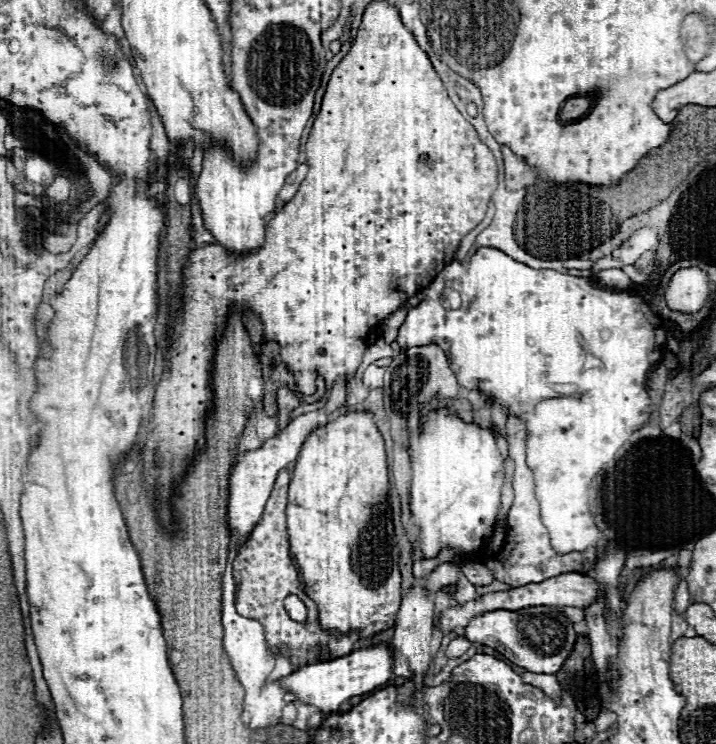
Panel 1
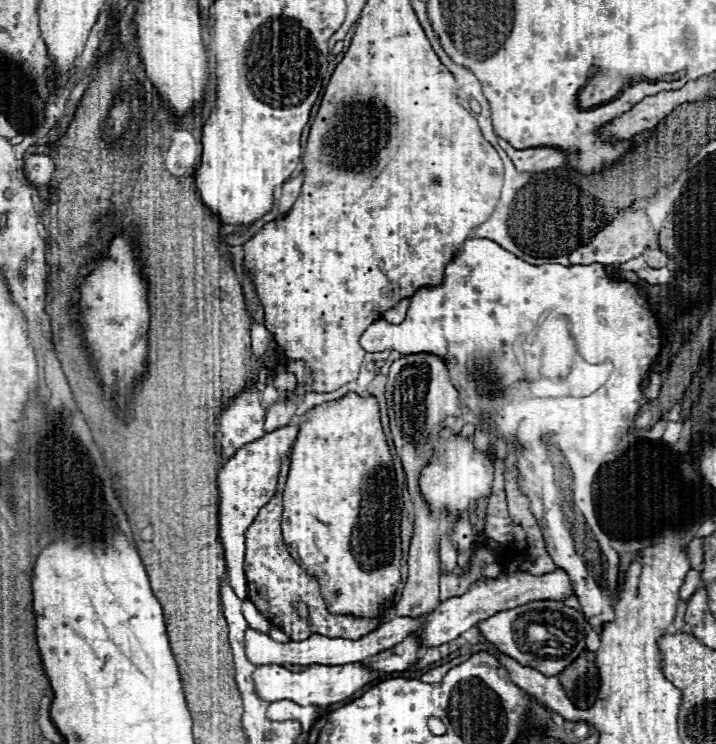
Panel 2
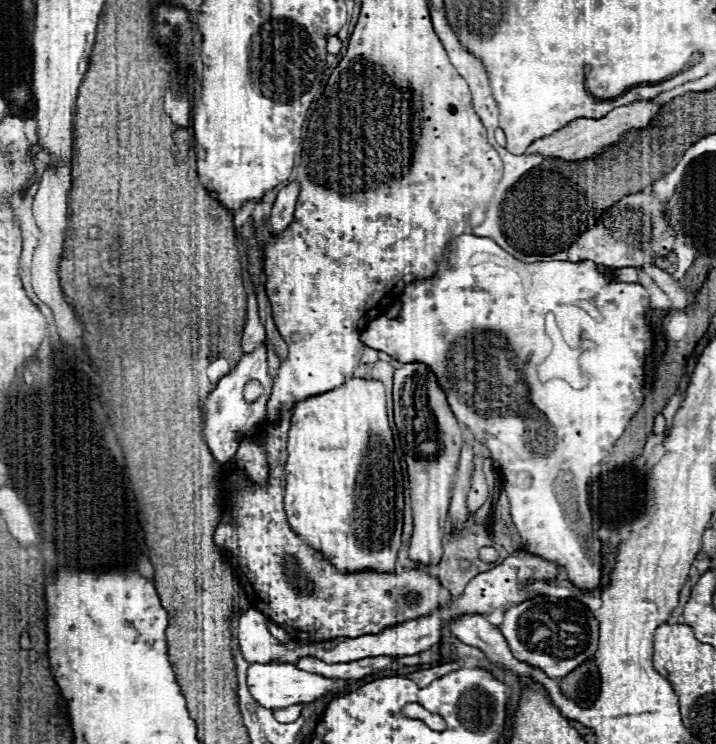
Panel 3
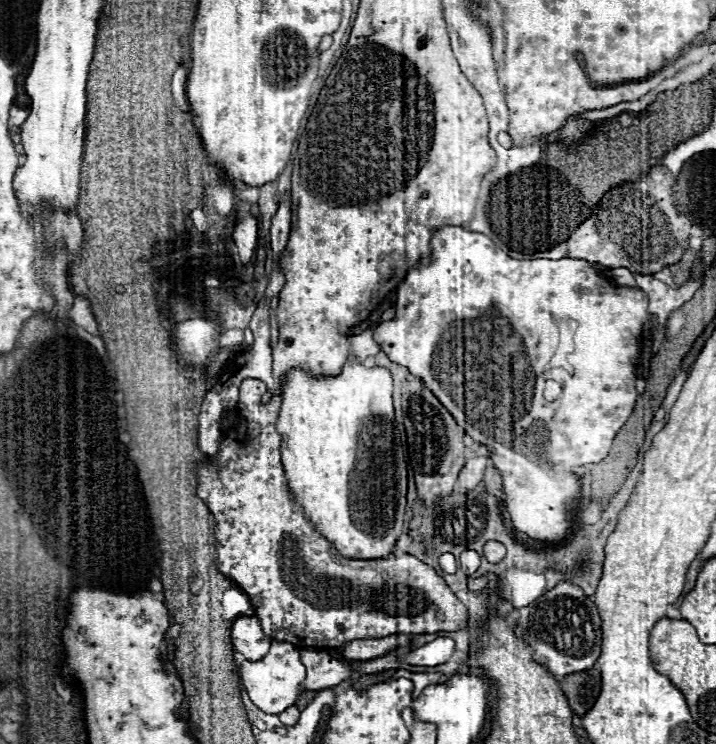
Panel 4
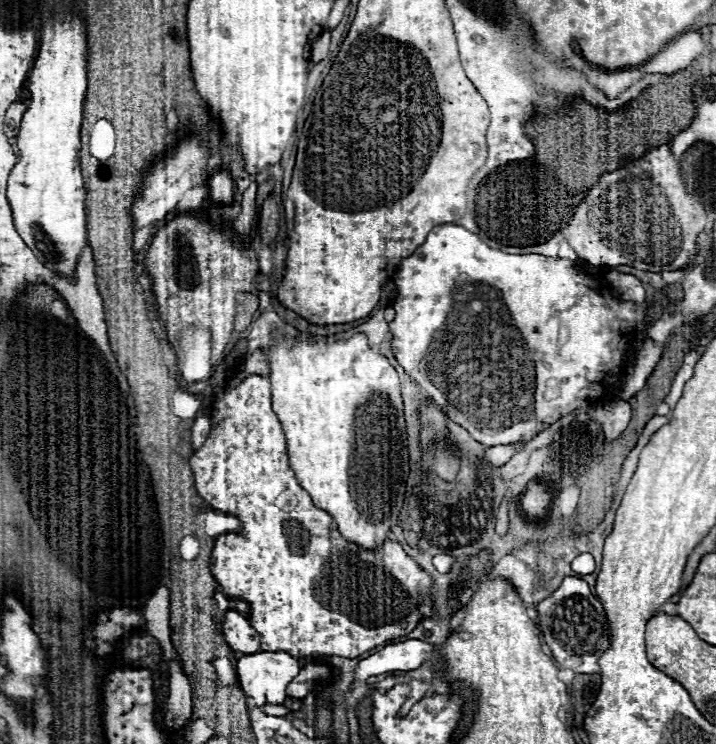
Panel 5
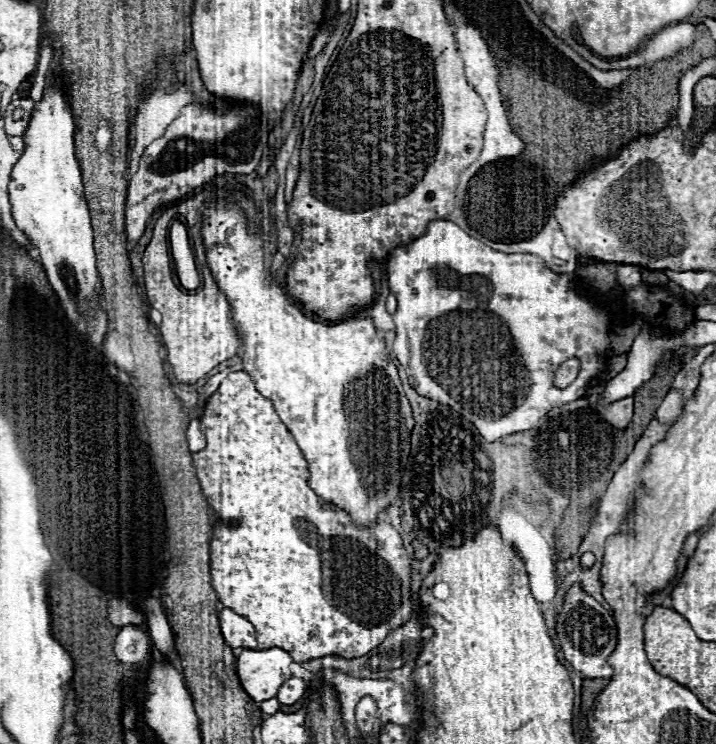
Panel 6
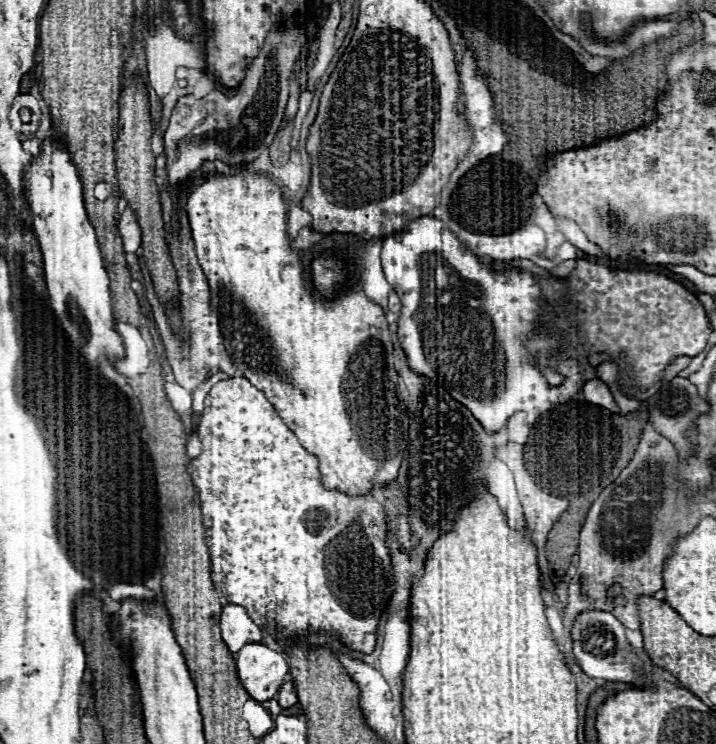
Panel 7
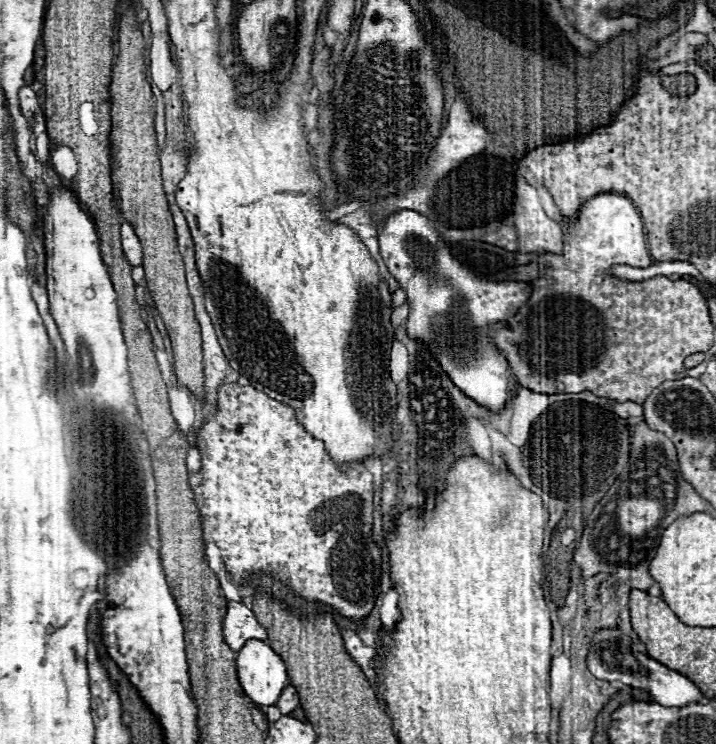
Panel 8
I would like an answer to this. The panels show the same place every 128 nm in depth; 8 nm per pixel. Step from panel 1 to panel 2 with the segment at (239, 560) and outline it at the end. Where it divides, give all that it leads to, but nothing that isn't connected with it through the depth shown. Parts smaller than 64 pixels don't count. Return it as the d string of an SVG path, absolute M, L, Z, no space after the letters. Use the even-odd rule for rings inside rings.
M284 460L282 472L280 472L280 484L276 494L270 498L270 502L266 506L262 506L262 510L258 512L258 518L254 518L252 526L246 530L246 556L244 556L244 572L246 572L246 580L248 580L248 600L280 630L284 630L290 640L302 640L308 638L310 634L322 634L322 636L330 636L330 638L350 638L350 640L358 640L370 632L374 632L382 622L390 620L396 616L394 606L400 600L400 590L394 596L394 600L390 602L390 606L386 608L384 614L376 616L376 618L356 618L352 614L330 614L326 600L320 592L320 584L314 576L306 574L300 564L290 556L290 552L286 550L282 530L280 530L280 518L283 512L282 486L286 482L286 472L288 472L288 462ZM296 602L304 602L308 606L308 618L300 618L294 604Z

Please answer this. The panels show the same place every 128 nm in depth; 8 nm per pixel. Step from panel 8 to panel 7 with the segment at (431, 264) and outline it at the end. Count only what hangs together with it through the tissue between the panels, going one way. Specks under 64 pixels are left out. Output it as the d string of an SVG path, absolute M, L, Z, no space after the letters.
M420 216L408 224L408 230L394 232L382 242L382 266L388 282L394 286L402 300L400 320L398 320L398 340L406 352L408 364L418 374L430 380L440 380L454 400L462 402L486 428L486 432L496 432L506 426L508 418L522 410L528 414L528 424L552 408L554 404L566 402L572 394L582 388L580 368L574 362L560 362L560 372L566 374L566 382L558 388L546 386L540 370L530 364L530 354L526 350L528 334L532 332L536 314L540 312L540 286L530 272L524 270L504 270L496 272L478 262L478 258L444 226L444 222L434 216Z

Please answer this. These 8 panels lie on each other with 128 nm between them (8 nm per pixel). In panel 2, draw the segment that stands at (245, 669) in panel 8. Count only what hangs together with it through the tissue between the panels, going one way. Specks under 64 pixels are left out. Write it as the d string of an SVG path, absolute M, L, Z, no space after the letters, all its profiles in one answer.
M358 662L344 664L344 666L312 664L304 672L290 672L288 668L276 666L276 664L258 666L258 670L254 670L254 686L256 686L258 698L262 698L264 702L292 700L300 706L330 706L330 704L336 704L340 700L346 700L348 696L352 696L360 688L364 688L372 678L374 678L374 674Z

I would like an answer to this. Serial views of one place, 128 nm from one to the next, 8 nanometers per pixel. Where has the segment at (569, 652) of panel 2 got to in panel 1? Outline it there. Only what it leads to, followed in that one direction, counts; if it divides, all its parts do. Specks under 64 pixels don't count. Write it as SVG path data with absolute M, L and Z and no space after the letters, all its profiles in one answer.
M530 606L530 608L522 608L522 610L494 610L494 612L486 612L482 616L476 616L464 630L464 638L468 638L470 642L480 642L484 646L490 646L494 650L498 650L504 658L508 658L510 662L536 672L536 674L556 674L564 660L570 656L576 638L580 634L574 630L574 624L556 608L552 606Z

